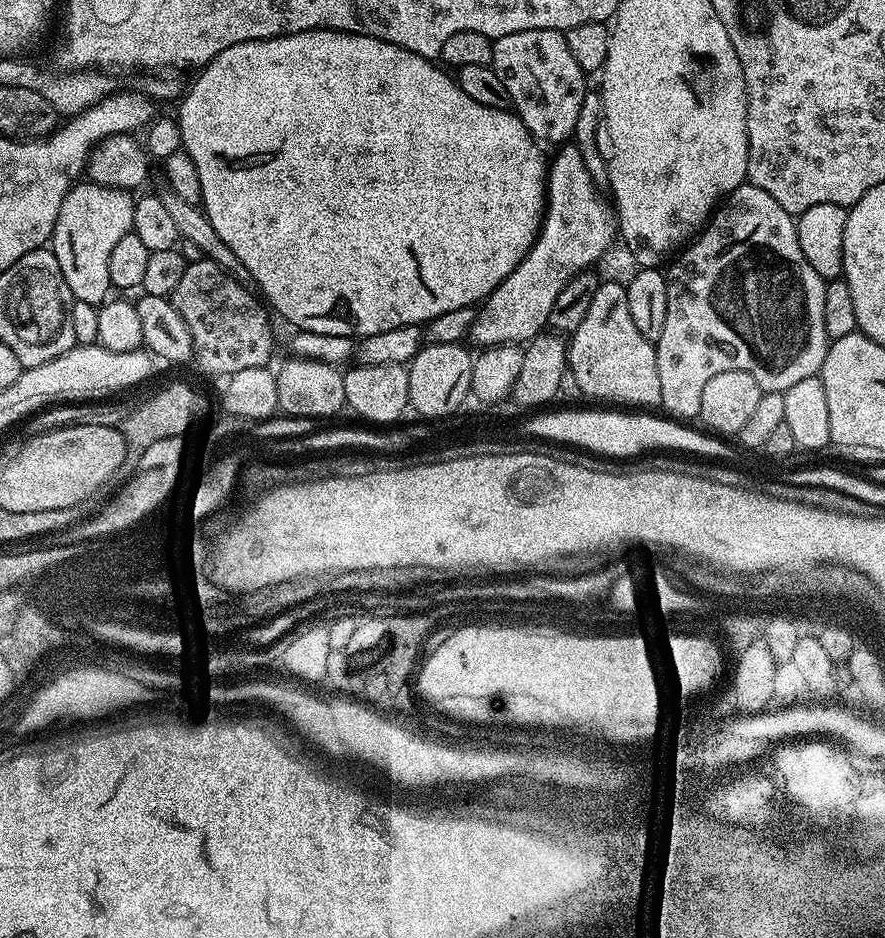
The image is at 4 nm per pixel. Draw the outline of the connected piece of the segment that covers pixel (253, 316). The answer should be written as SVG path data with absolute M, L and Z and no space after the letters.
M203 258L185 267L182 279L172 291L172 305L190 330L194 364L210 376L224 378L246 368L262 368L271 363L269 360L272 356L274 336L268 314L262 308L263 303L258 298L257 301L244 287L246 286L241 281L229 275L212 260Z

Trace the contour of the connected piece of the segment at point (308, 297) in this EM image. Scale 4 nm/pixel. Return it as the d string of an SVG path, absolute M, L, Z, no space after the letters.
M308 28L304 32L295 32L285 36L275 36L269 40L251 40L250 42L238 42L236 46L230 46L222 50L213 60L199 69L196 81L188 88L184 101L180 104L180 143L183 151L188 153L194 162L194 170L198 174L200 183L200 204L202 211L208 216L210 225L214 228L218 238L234 250L234 254L246 266L249 277L258 287L264 291L263 299L272 303L286 319L293 325L293 329L301 332L313 332L314 334L326 334L327 336L350 336L363 338L370 334L382 334L382 330L394 330L398 326L407 324L427 325L428 321L446 314L450 310L469 308L479 305L488 299L488 295L504 281L509 274L520 264L520 259L528 253L532 243L536 241L536 234L540 231L542 213L546 203L546 156L540 153L541 145L535 136L528 133L528 128L520 121L515 111L508 108L491 108L482 106L482 102L474 102L470 94L460 89L459 83L447 76L439 63L427 60L425 56L414 54L402 46L394 46L385 40L379 40L373 36L360 36L356 32L335 32L329 28Z

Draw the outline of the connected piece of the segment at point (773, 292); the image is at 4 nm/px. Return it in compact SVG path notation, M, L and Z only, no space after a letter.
M747 182L739 184L733 192L713 211L706 227L675 257L672 265L669 263L666 268L666 322L662 322L660 336L654 341L656 346L656 361L658 362L658 386L660 387L659 407L669 417L679 418L684 422L692 422L700 415L700 402L702 400L702 386L714 378L714 374L722 374L726 370L742 370L758 382L761 393L783 392L794 382L802 382L802 378L810 378L817 375L822 362L828 353L830 343L826 334L826 322L824 311L826 310L826 281L820 277L818 270L806 262L802 255L802 246L798 246L798 234L796 233L796 221L766 190Z

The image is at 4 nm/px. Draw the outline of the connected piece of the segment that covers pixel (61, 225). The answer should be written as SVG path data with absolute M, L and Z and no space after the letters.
M91 182L80 183L73 183L58 210L50 247L58 258L62 278L66 278L66 286L72 292L72 299L99 306L109 299L112 288L110 250L114 250L118 238L132 231L134 196L131 191L122 188Z

